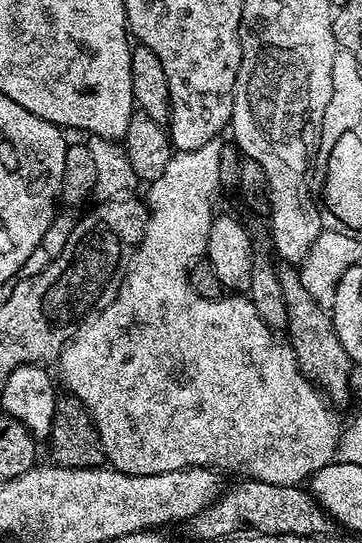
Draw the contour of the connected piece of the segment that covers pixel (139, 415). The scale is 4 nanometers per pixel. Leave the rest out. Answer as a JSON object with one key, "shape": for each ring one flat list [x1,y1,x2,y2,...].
{"shape":[[219,139,206,142,206,146,198,146,198,150,185,152,173,151,166,170,162,170,157,180,147,185,148,225,144,228,144,236,140,239,140,247,132,255,132,266,116,295,116,301,103,305,91,318,77,327,73,337,64,345,64,351,58,357,60,376,69,393,75,396,90,411,99,433,100,445,106,450,106,460,111,467,128,475,162,475,167,471,182,471,184,468,202,467,213,470,220,468,248,468,247,475,253,480,270,482,278,486,300,486,314,473,322,470,322,466,333,463,337,459,340,447,342,421,335,407,326,399,323,391,304,373,301,372,296,355,290,343,276,340,277,333,268,328,266,322,258,314,252,301,244,294,232,294,227,298,215,300,206,298,196,292,190,275,193,266,205,259,210,238,210,226,216,212,216,199,222,195,220,186,220,163,225,149]]}

